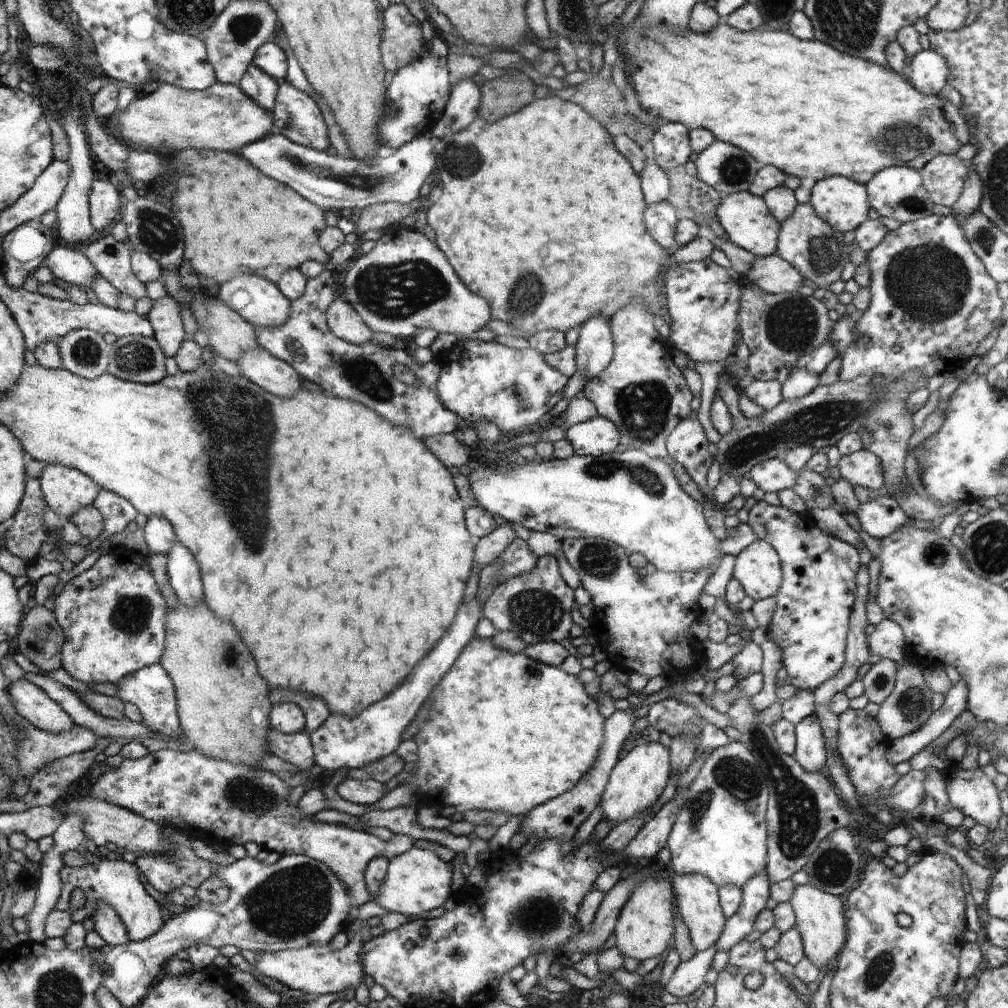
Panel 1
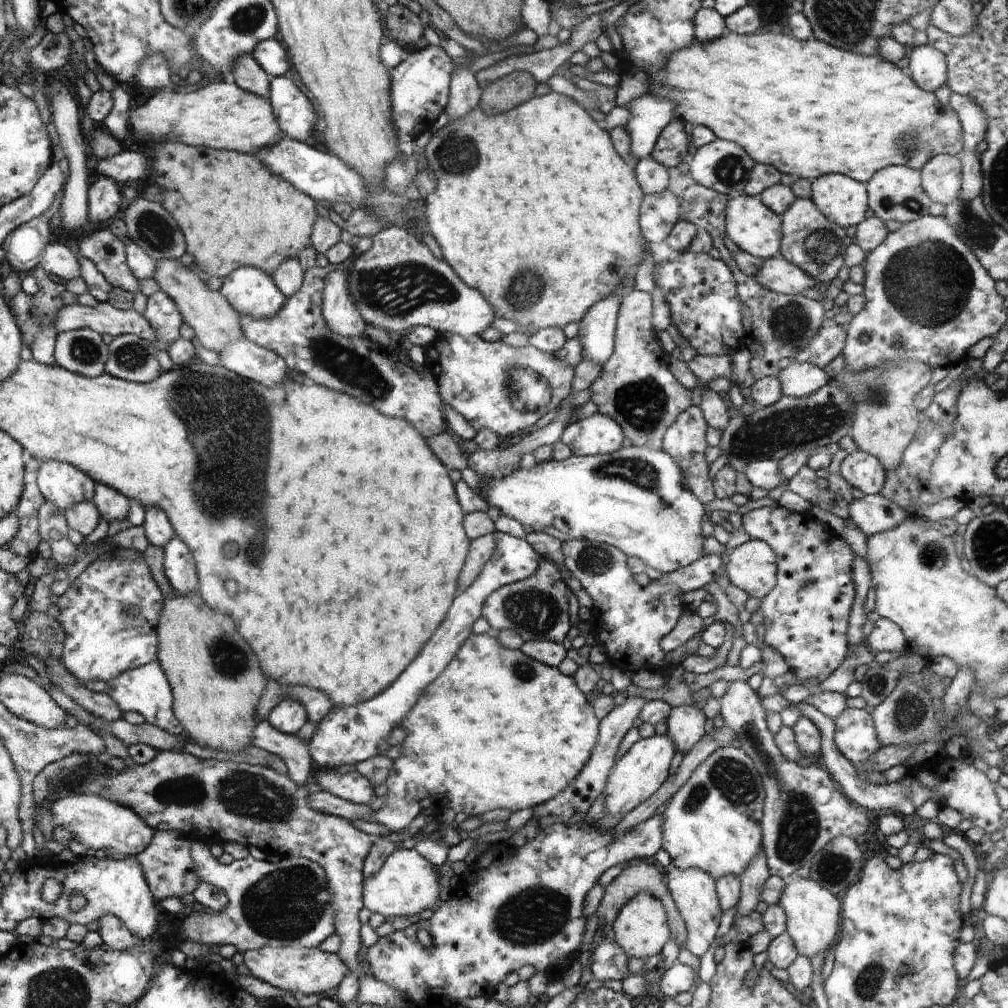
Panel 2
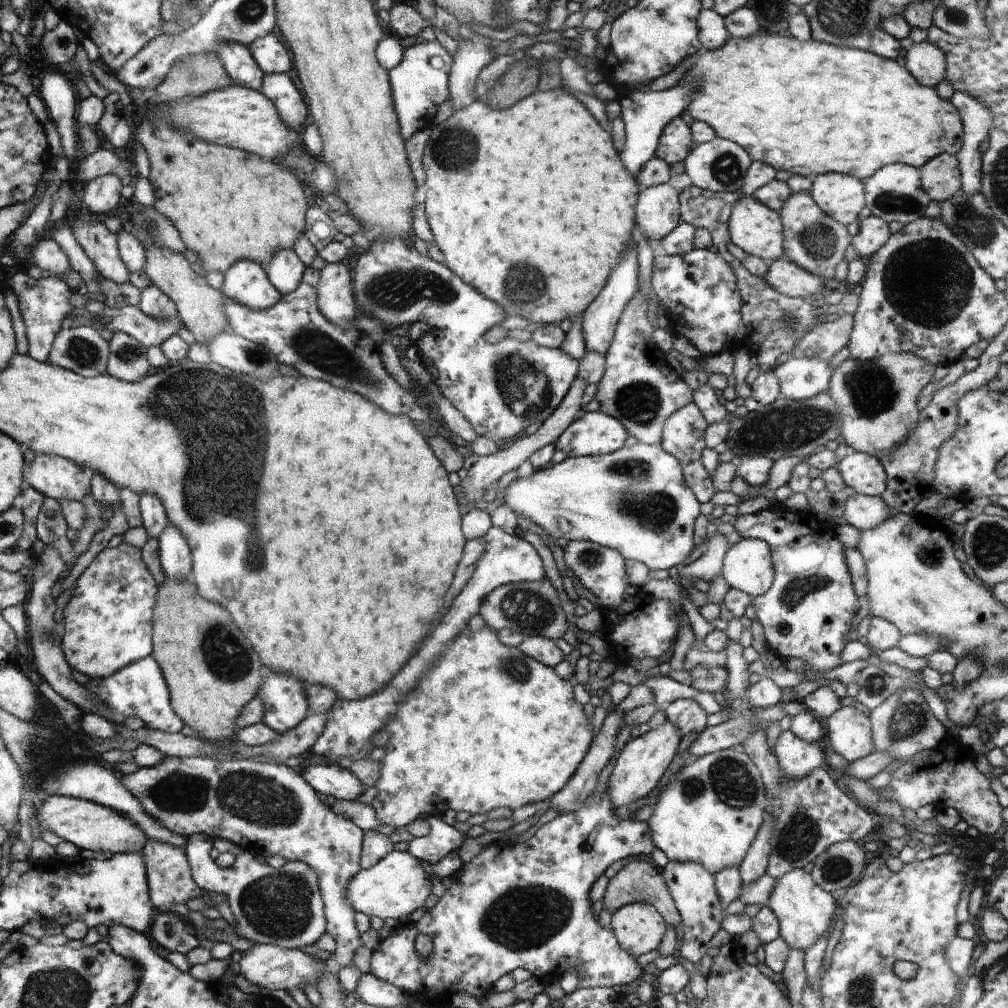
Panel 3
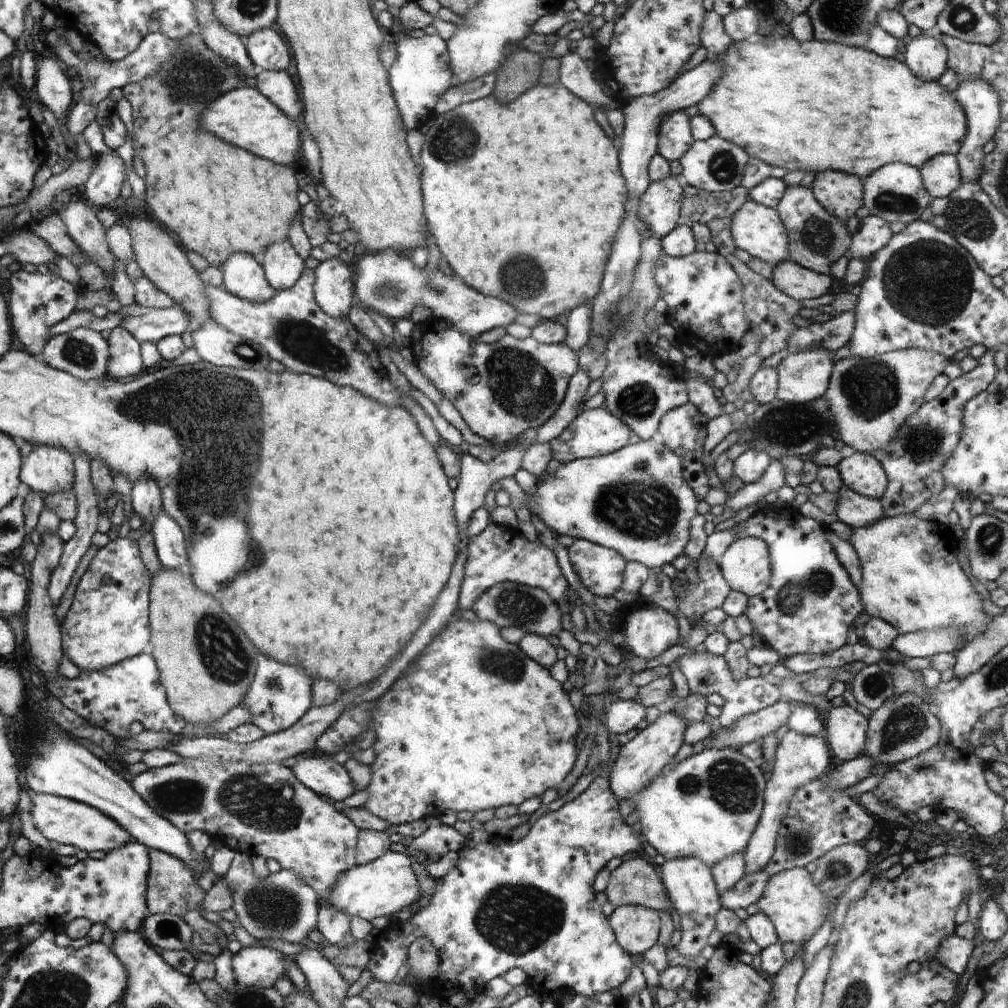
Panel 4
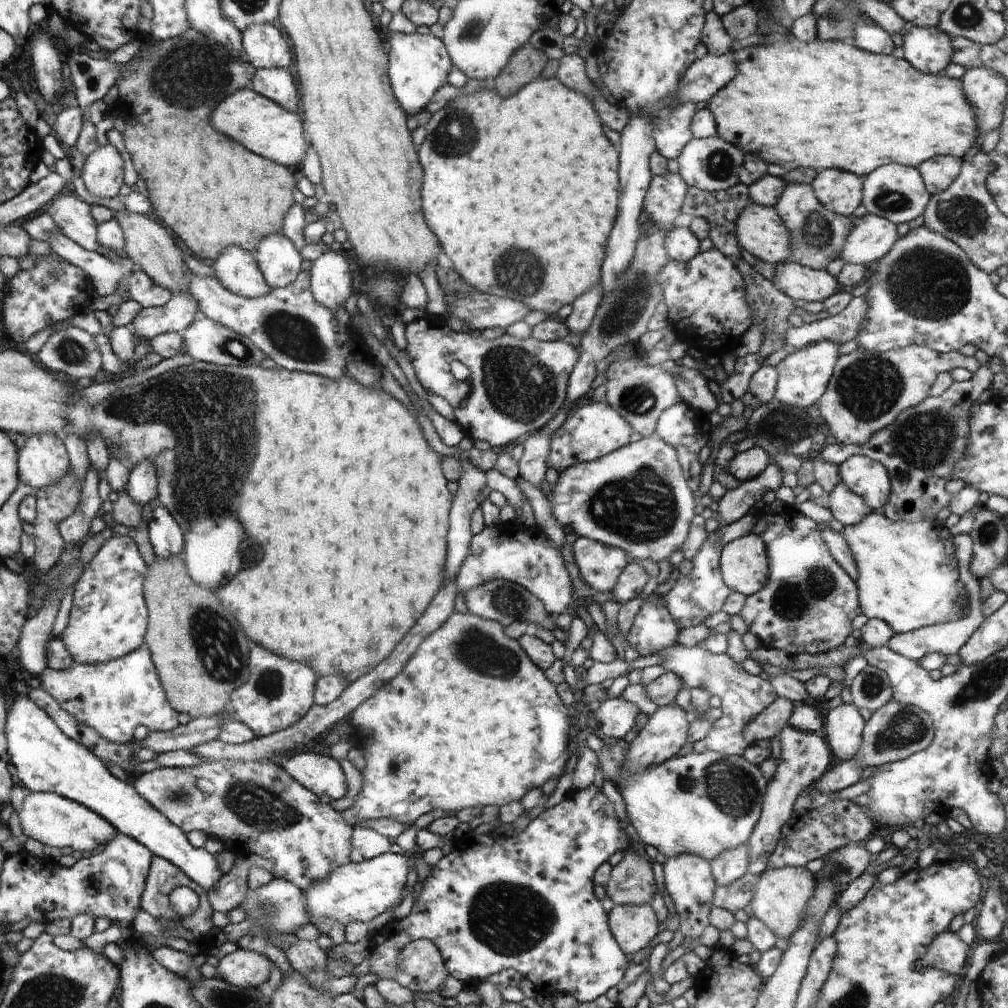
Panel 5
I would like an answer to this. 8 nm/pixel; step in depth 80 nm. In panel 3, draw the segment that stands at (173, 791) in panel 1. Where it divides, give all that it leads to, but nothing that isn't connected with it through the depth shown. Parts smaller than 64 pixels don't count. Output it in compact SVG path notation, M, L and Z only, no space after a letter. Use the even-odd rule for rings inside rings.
M162 757L160 762L156 763L156 766L139 767L136 772L124 775L120 780L122 784L141 802L144 806L144 810L151 816L156 818L158 822L166 826L172 832L180 835L184 838L196 835L198 833L209 836L212 840L216 838L224 838L229 840L232 844L240 846L244 851L250 851L254 855L262 856L264 858L271 858L274 855L280 855L287 861L302 861L303 863L309 864L318 875L319 884L321 885L321 897L325 903L325 919L328 925L328 934L336 941L335 949L331 954L331 962L336 967L352 966L354 960L354 953L360 948L360 933L356 927L356 916L357 910L353 907L351 900L349 899L349 886L353 883L353 878L361 871L361 856L364 853L364 831L358 828L351 820L346 820L343 816L337 815L328 804L323 803L319 798L319 793L304 779L304 777L292 770L285 763L260 763L253 759L236 759L236 760L216 760L209 757Z

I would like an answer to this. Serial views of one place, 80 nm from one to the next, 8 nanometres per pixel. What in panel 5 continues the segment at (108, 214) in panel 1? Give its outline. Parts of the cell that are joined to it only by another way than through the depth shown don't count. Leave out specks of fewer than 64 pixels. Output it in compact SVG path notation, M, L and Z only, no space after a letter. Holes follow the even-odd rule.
M98 147L86 158L80 182L84 183L88 192L100 198L114 198L122 186L122 158L116 147Z

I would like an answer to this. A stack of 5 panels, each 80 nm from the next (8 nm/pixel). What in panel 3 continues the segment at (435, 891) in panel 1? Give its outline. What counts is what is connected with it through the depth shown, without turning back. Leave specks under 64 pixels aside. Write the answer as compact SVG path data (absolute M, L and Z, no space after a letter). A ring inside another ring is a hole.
M390 851L378 864L369 869L361 869L349 886L349 899L358 912L370 916L400 919L404 914L412 914L416 908L425 906L430 896L430 883L426 878L420 859L408 851Z

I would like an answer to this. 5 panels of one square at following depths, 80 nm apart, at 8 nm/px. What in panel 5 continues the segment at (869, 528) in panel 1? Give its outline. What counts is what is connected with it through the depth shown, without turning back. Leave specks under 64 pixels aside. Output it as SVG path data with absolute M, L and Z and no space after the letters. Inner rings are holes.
M840 481L830 495L830 512L844 526L858 524L872 512L865 500Z

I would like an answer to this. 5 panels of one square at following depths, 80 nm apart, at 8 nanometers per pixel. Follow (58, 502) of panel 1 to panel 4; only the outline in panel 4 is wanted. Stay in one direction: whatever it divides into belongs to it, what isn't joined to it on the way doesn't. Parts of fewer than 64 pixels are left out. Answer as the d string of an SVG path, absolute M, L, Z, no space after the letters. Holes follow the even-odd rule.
M50 445L34 446L33 451L23 461L21 482L44 496L73 490L74 457L63 448Z

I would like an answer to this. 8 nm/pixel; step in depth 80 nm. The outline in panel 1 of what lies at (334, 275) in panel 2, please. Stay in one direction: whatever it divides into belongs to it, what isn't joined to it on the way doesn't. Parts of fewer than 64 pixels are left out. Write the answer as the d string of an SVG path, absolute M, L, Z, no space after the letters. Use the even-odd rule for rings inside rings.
M340 293L334 298L332 306L325 312L325 317L329 328L338 337L355 345L370 343L371 328Z

